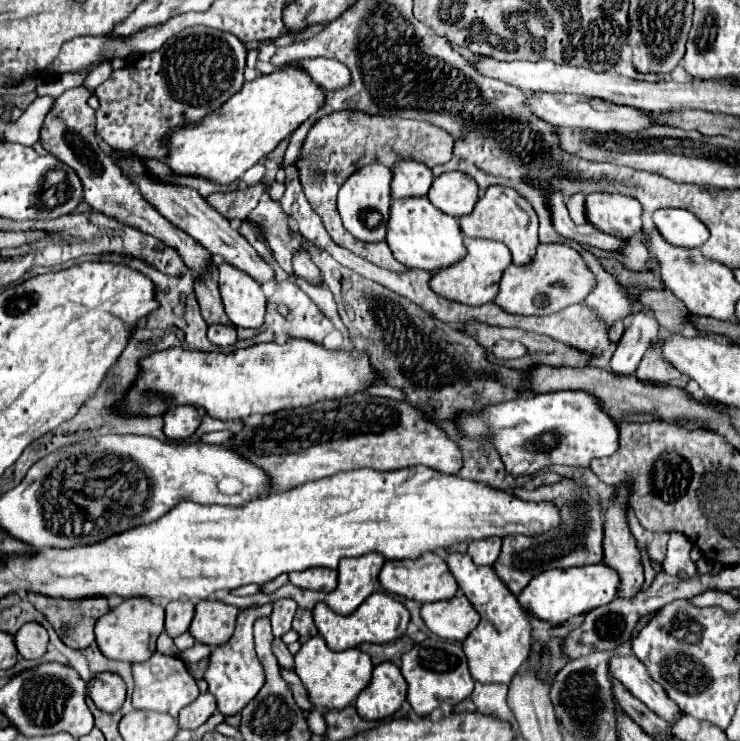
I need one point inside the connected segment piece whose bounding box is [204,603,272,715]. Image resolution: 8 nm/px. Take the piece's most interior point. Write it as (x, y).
(234, 675)

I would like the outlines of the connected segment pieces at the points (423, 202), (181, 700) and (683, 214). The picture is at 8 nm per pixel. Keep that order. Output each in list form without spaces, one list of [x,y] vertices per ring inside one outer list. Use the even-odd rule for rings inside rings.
[[[426,195],[424,197],[402,197],[402,199],[392,201],[386,243],[392,249],[394,257],[406,267],[416,267],[416,269],[434,273],[442,267],[458,263],[466,255],[462,237],[464,235],[460,231],[458,219],[446,213],[440,213],[440,209],[436,209],[428,201]]]
[[[158,651],[148,661],[134,663],[132,675],[134,675],[134,683],[136,683],[134,693],[132,693],[134,709],[160,711],[160,713],[168,713],[172,717],[178,717],[178,711],[182,707],[186,707],[188,703],[192,703],[200,693],[194,677],[186,671],[186,665],[178,657],[166,657]]]
[[[658,209],[654,213],[654,225],[660,235],[676,247],[702,247],[710,237],[708,227],[684,209]]]

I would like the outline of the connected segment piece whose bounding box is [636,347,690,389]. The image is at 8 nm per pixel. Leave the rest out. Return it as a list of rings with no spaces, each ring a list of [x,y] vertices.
[[[650,347],[648,353],[644,355],[644,359],[640,361],[640,365],[636,369],[636,377],[644,383],[674,385],[674,387],[680,387],[680,389],[684,389],[686,383],[690,381],[688,375],[680,373],[670,363],[666,363],[660,355],[660,349],[654,349],[654,347]]]

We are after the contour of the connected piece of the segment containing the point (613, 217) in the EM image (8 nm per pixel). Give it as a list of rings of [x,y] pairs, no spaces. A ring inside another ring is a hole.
[[[590,193],[586,197],[586,219],[600,231],[630,239],[642,229],[642,207],[634,197],[620,193]]]

